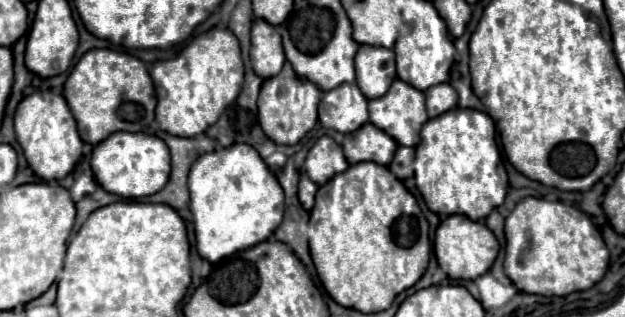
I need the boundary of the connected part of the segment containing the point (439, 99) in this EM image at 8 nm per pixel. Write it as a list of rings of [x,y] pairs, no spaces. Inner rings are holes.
[[[446,82],[438,86],[430,86],[430,90],[426,90],[424,94],[426,94],[426,110],[430,118],[436,118],[438,114],[444,114],[458,106],[456,90]]]

